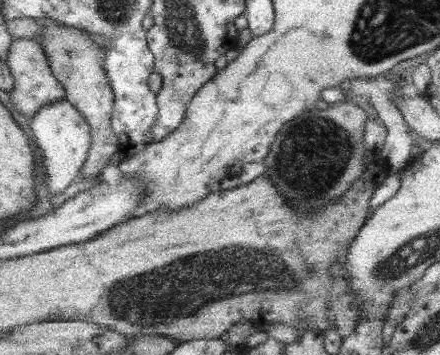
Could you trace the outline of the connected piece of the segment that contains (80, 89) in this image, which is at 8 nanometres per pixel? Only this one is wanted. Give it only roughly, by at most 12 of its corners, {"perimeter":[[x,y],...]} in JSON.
{"perimeter":[[42,19],[41,45],[92,143],[81,177],[120,154],[107,53],[86,30]]}

